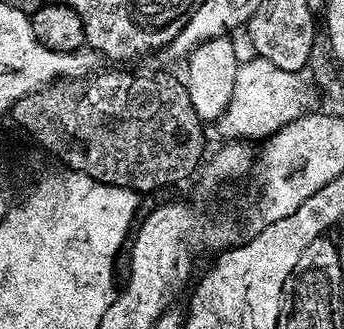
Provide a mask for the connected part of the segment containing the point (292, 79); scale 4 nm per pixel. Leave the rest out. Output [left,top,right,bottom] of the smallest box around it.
[222,58,317,138]

